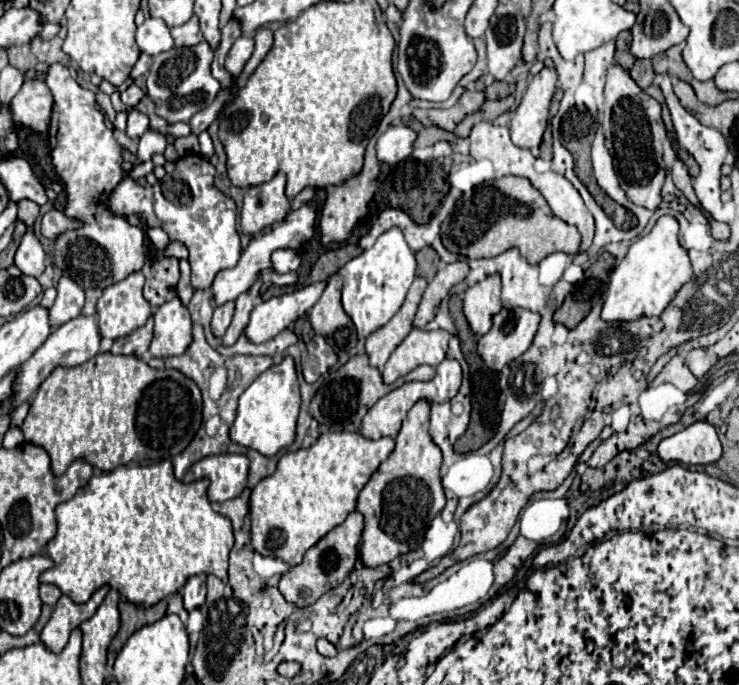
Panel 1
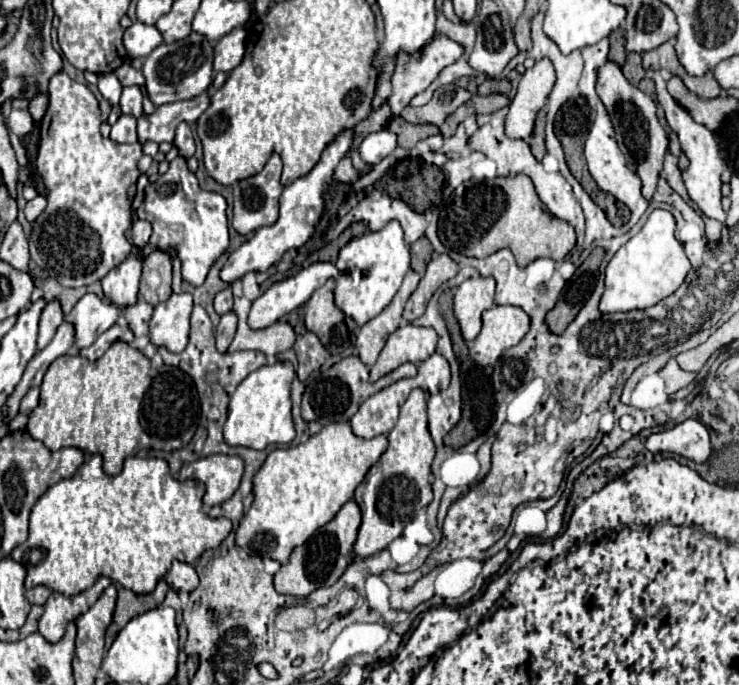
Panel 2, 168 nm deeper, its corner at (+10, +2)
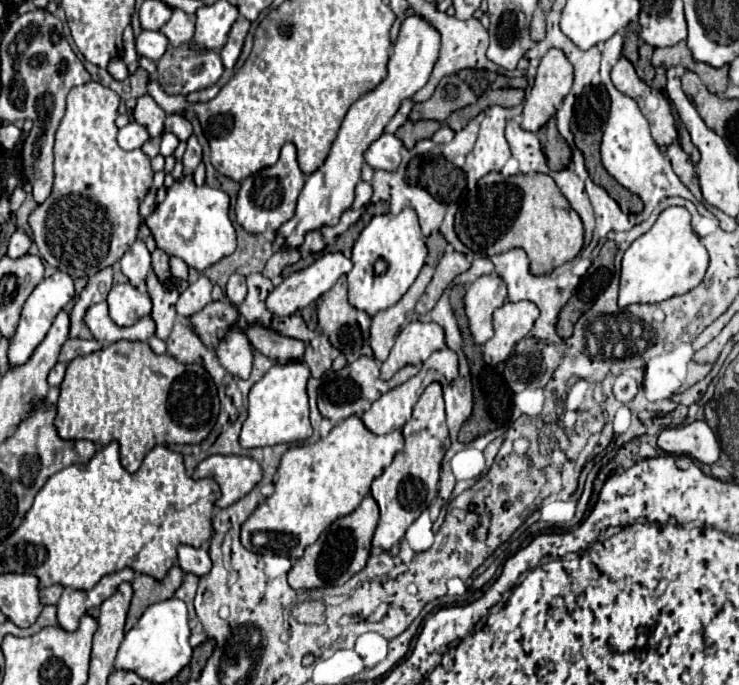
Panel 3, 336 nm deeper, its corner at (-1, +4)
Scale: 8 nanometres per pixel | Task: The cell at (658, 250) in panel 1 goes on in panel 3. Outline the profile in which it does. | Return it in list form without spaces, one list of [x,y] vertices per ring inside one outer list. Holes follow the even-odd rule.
[[[669,206],[659,214],[649,232],[639,236],[625,252],[621,262],[619,306],[655,304],[693,290],[705,276],[707,250],[691,230],[691,214],[683,206]]]

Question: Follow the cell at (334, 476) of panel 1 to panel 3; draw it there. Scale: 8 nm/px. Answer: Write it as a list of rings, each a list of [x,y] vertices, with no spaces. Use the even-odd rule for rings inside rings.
[[[349,416],[349,418],[345,418],[343,422],[335,424],[333,430],[331,430],[325,438],[319,438],[315,444],[291,446],[291,448],[283,454],[283,458],[281,458],[281,464],[279,464],[279,470],[277,470],[277,480],[275,480],[275,492],[273,492],[267,500],[263,500],[263,502],[255,508],[255,512],[243,522],[243,526],[241,526],[241,544],[243,544],[247,550],[255,552],[255,554],[277,554],[277,556],[287,556],[287,558],[295,558],[295,560],[301,558],[301,556],[303,556],[303,550],[305,550],[307,546],[311,546],[327,526],[331,526],[337,518],[343,518],[343,516],[351,514],[351,512],[361,504],[363,496],[369,494],[369,486],[371,486],[373,478],[377,478],[377,476],[383,472],[383,468],[391,464],[393,456],[395,456],[401,448],[403,448],[403,434],[401,434],[401,430],[393,430],[393,432],[389,432],[389,434],[385,434],[385,436],[377,436],[377,434],[369,432],[369,430],[365,428],[365,424],[361,422],[361,418],[357,418],[357,416]]]

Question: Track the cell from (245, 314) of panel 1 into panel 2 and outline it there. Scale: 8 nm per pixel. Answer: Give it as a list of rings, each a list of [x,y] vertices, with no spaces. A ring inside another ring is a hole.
[[[226,312],[220,318],[220,324],[216,326],[216,350],[220,354],[226,354],[232,338],[234,338],[234,334],[236,334],[236,314]]]

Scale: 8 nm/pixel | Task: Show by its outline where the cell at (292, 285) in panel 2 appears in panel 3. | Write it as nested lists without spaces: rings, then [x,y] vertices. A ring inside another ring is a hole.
[[[335,252],[335,254],[325,254],[321,256],[319,260],[315,260],[311,266],[307,266],[305,270],[299,270],[299,272],[293,272],[291,276],[287,276],[265,300],[265,306],[267,310],[273,314],[273,316],[289,316],[305,306],[309,306],[311,302],[315,302],[321,294],[325,294],[337,280],[339,276],[343,274],[349,274],[353,268],[353,262],[349,258],[345,258],[341,252]]]

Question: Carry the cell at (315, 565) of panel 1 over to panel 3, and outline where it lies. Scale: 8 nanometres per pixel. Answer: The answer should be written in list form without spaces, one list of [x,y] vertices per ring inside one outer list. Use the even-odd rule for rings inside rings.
[[[367,494],[355,512],[335,520],[313,546],[305,548],[305,554],[289,570],[289,586],[295,590],[303,588],[313,590],[313,588],[345,584],[353,574],[365,568],[377,520],[379,520],[379,506]]]

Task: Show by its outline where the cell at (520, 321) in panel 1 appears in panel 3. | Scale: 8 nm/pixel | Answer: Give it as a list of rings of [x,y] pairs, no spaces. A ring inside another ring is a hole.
[[[507,302],[493,312],[495,334],[481,346],[483,358],[489,366],[505,362],[519,340],[523,340],[539,318],[539,308],[533,302]]]

